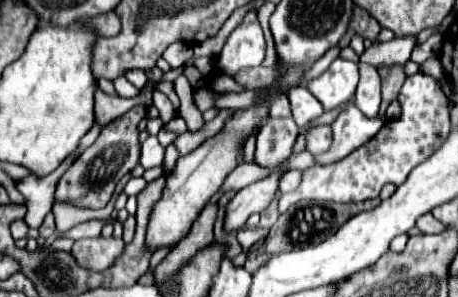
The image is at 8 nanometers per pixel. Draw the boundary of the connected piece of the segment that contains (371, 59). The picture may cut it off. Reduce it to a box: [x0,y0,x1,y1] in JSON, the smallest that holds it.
[361,35,417,67]

